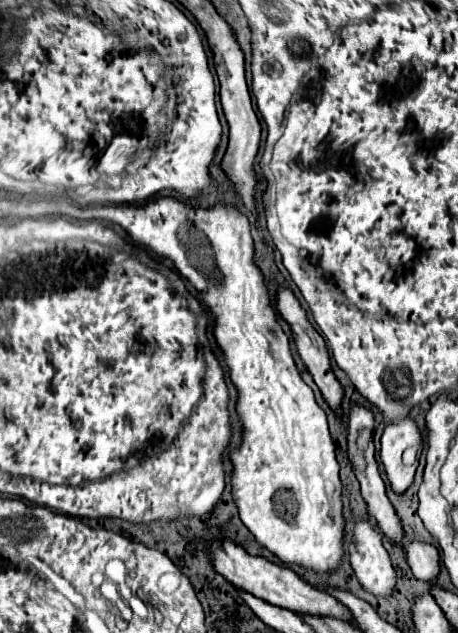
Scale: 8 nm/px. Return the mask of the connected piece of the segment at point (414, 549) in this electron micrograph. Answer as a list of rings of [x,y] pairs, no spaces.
[[[410,541],[406,547],[406,559],[416,579],[420,581],[434,581],[440,573],[440,555],[438,549],[426,541]]]

